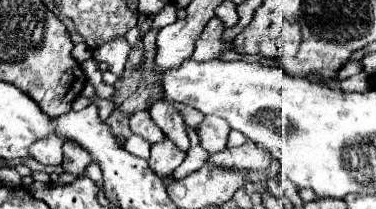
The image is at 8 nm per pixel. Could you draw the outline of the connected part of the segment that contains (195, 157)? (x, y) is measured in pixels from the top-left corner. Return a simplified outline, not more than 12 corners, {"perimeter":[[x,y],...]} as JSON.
{"perimeter":[[186,126],[190,150],[174,176],[186,178],[208,160],[208,152],[200,148],[198,132]]}

